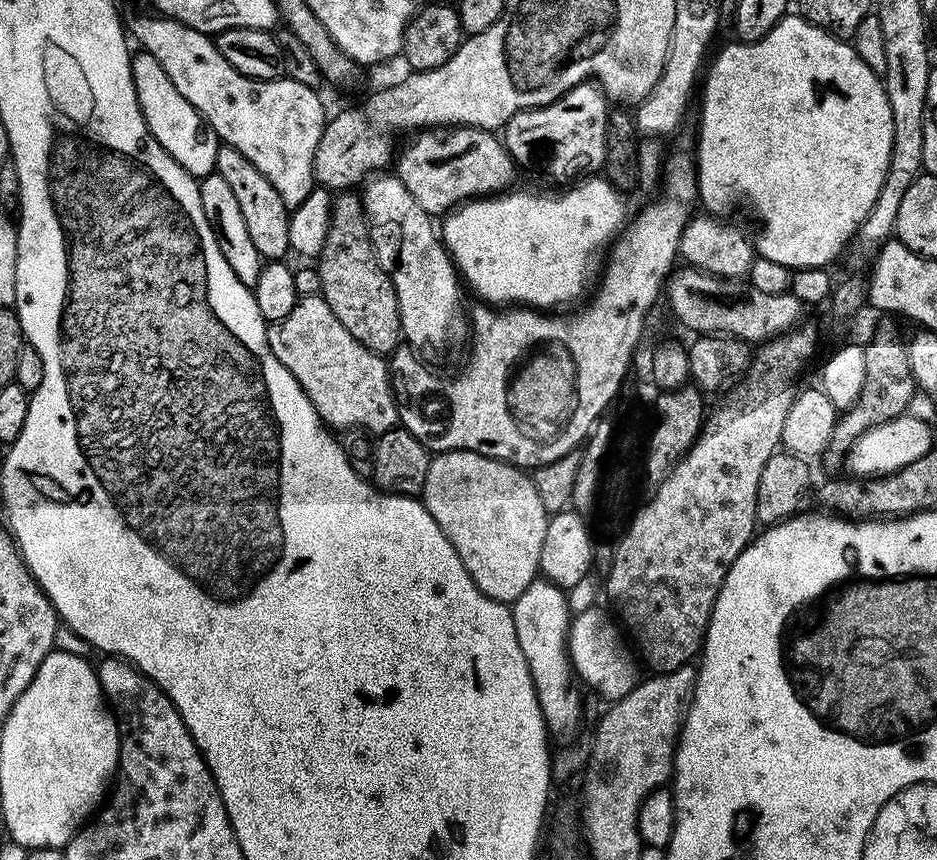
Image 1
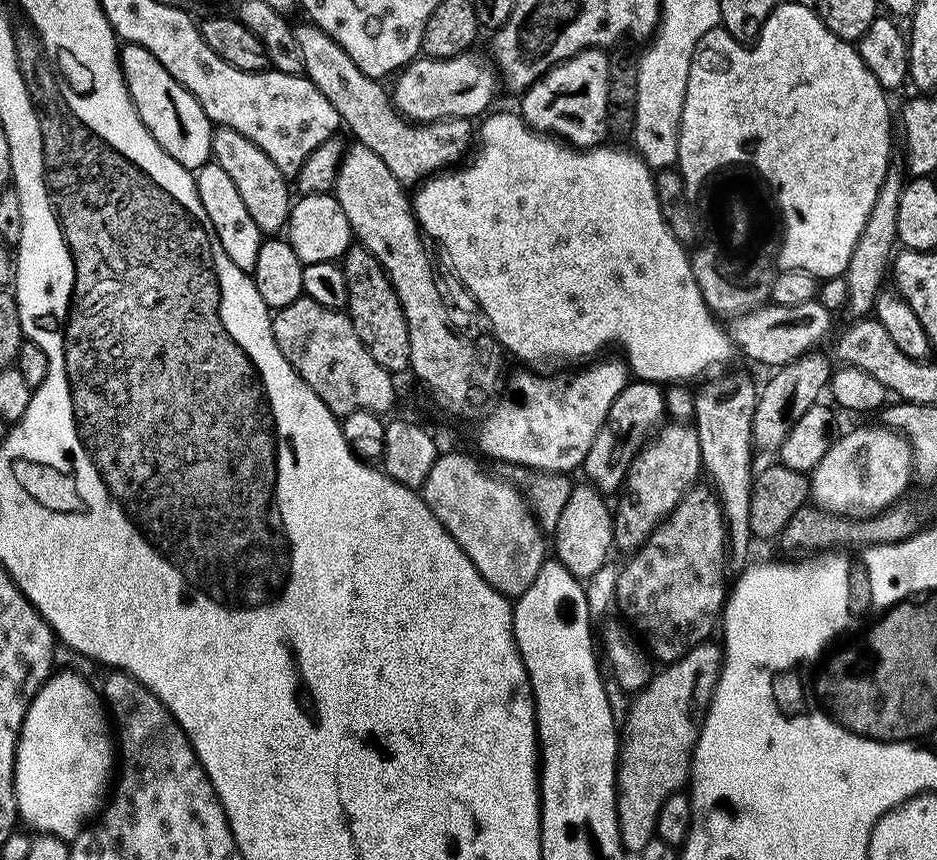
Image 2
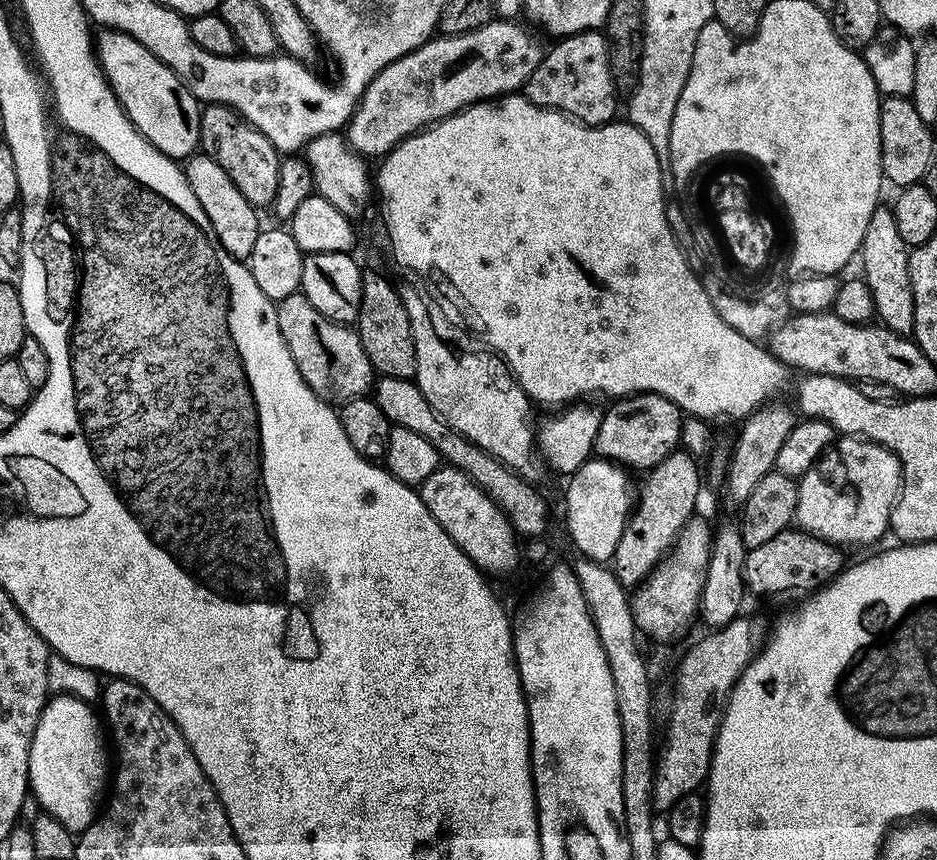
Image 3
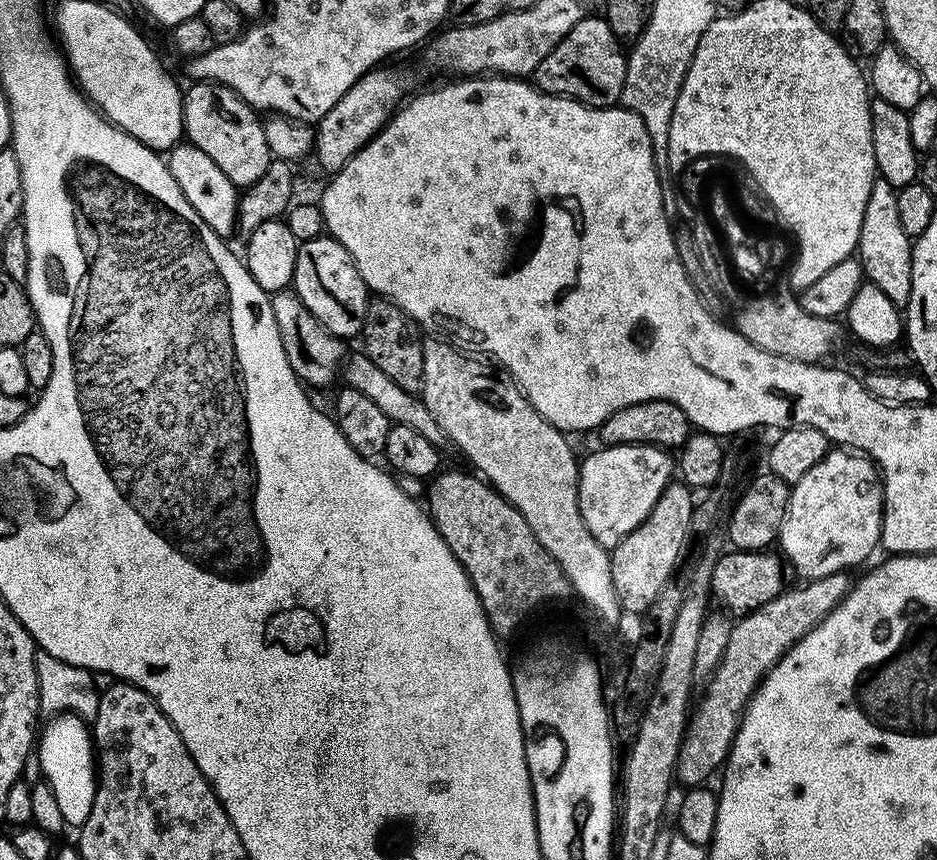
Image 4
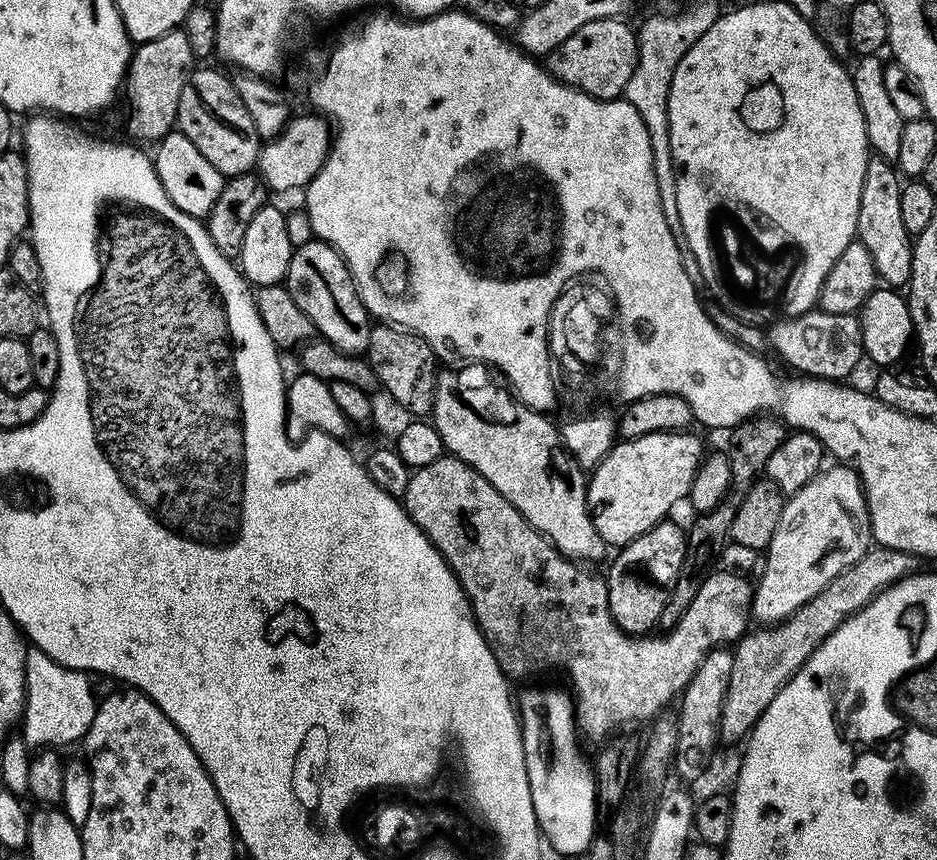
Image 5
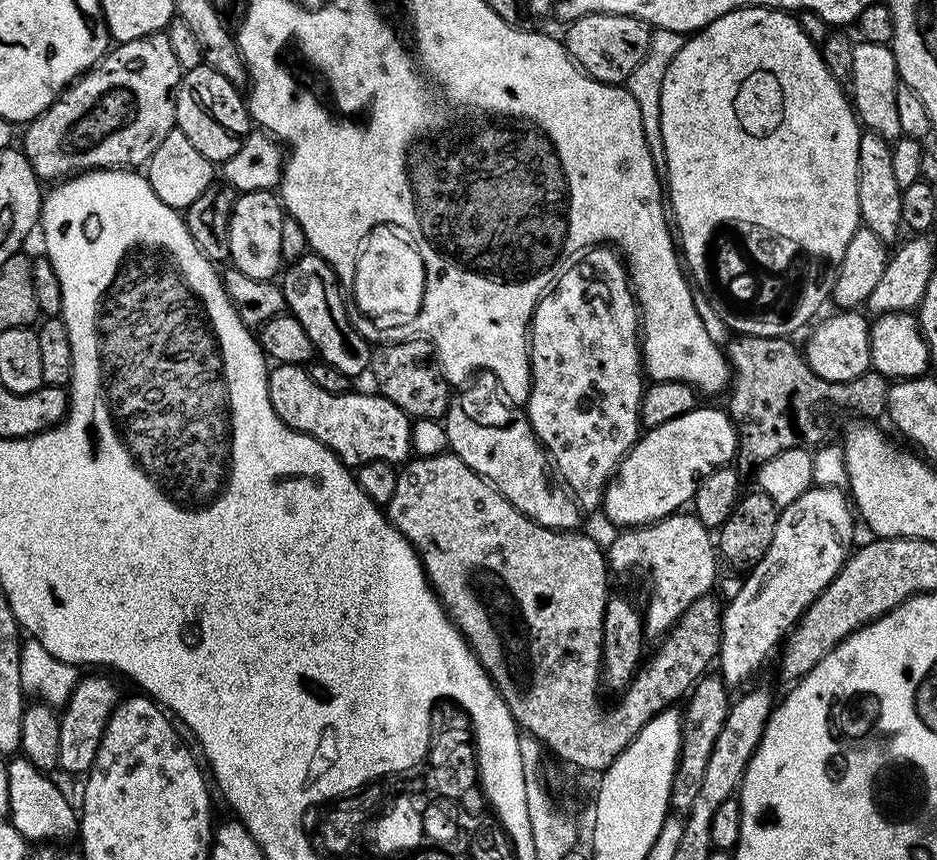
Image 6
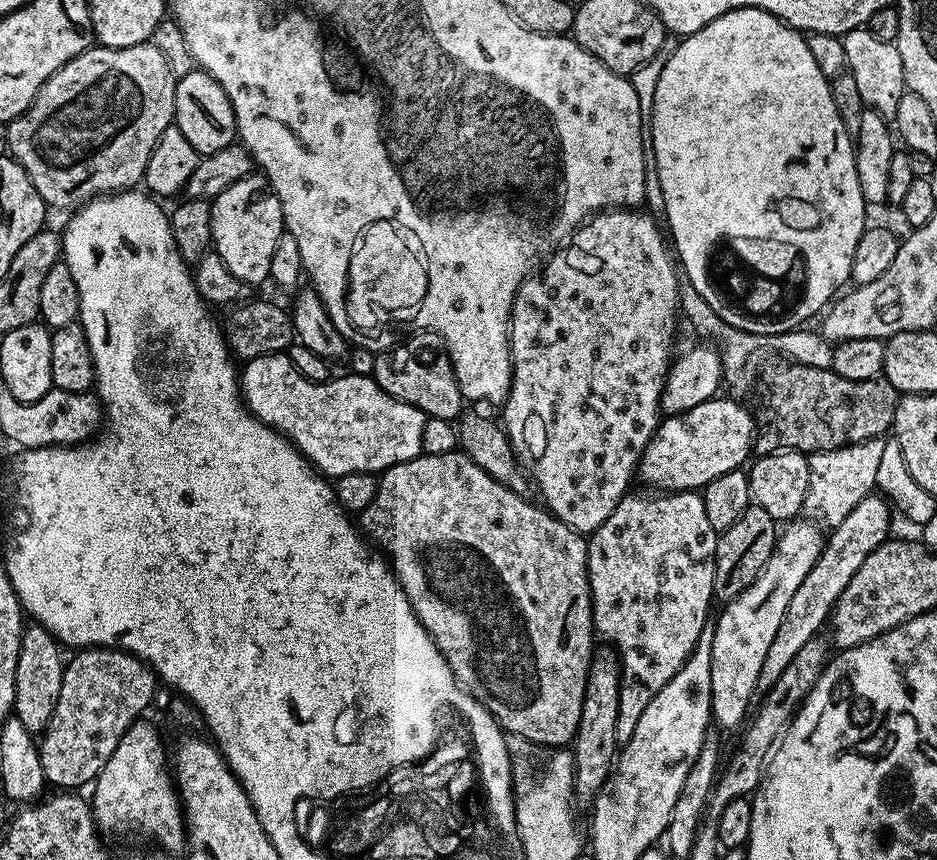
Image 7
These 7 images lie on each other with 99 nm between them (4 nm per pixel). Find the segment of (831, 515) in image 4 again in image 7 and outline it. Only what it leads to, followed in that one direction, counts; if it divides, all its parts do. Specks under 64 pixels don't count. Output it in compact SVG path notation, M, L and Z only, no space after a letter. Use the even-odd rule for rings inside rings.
M797 518L787 525L788 528L779 533L776 548L770 554L764 569L754 578L754 582L741 596L727 601L724 613L716 620L716 628L712 634L712 661L710 662L710 690L712 691L712 720L724 728L739 729L749 715L748 707L752 704L752 695L758 692L758 678L762 674L762 662L766 662L766 650L770 650L770 642L774 642L774 634L778 634L778 626L782 626L782 618L786 618L786 606L790 606L790 598L794 598L794 590L802 586L802 578L810 574L810 570L824 549L825 533L820 533L816 524L805 518Z

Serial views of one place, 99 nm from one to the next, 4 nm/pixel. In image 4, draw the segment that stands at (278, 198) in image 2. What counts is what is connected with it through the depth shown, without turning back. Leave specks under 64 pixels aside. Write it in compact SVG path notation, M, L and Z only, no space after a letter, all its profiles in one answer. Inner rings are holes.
M196 82L191 87L184 92L184 136L187 143L198 146L202 154L207 154L214 166L218 166L218 170L222 170L222 174L226 174L226 178L230 178L237 189L249 188L254 182L258 182L258 178L262 178L262 174L266 174L274 159L270 146L266 146L264 120L258 115L257 109L251 108L239 94L226 86Z

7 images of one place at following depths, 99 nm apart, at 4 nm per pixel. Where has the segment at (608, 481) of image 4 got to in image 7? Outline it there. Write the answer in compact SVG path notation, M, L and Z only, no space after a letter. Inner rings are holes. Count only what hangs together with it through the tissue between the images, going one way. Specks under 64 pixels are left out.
M713 398L702 402L702 406L694 406L694 410L686 410L686 414L678 414L677 416L664 416L660 423L656 426L656 432L652 435L652 441L646 446L646 450L642 454L640 463L638 465L638 476L639 479L644 479L646 483L652 488L660 488L656 490L663 490L665 493L669 492L695 492L697 490L702 490L710 482L714 482L714 478L718 478L722 474L726 474L730 470L741 467L745 462L744 459L747 458L748 452L753 451L754 448L754 416L751 411L747 412L745 405L741 401L723 398Z

